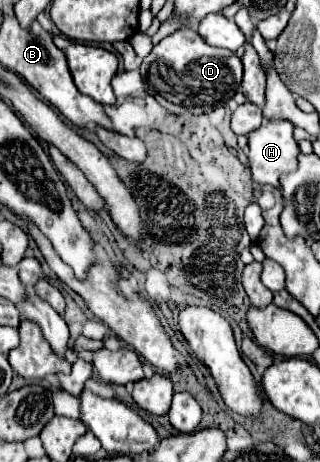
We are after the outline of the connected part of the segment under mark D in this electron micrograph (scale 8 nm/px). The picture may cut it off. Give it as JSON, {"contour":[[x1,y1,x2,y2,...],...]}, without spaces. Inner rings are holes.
{"contour":[[178,29,164,37,142,61,146,93,182,107,220,107,226,105,242,83,242,61,236,53,206,45,192,29]]}

